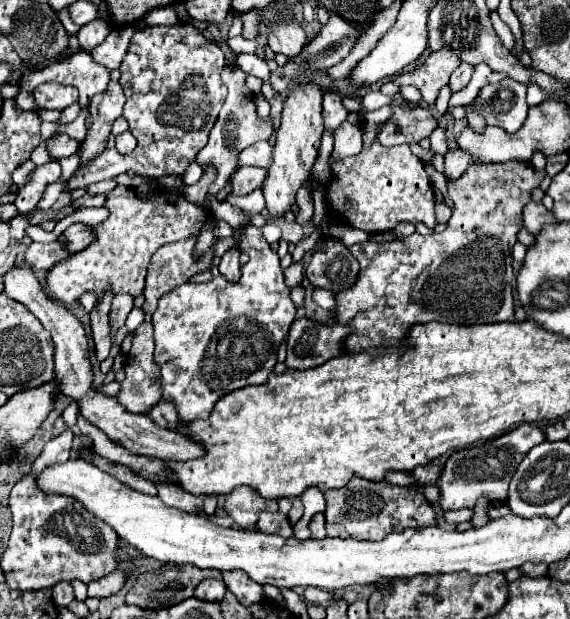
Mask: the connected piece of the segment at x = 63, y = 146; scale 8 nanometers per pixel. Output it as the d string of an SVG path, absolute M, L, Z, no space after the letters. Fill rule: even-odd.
M57 134L57 136L51 136L45 142L45 146L47 146L47 152L49 152L51 158L61 160L61 158L71 156L79 148L79 142L73 140L73 138L69 138L67 134Z

